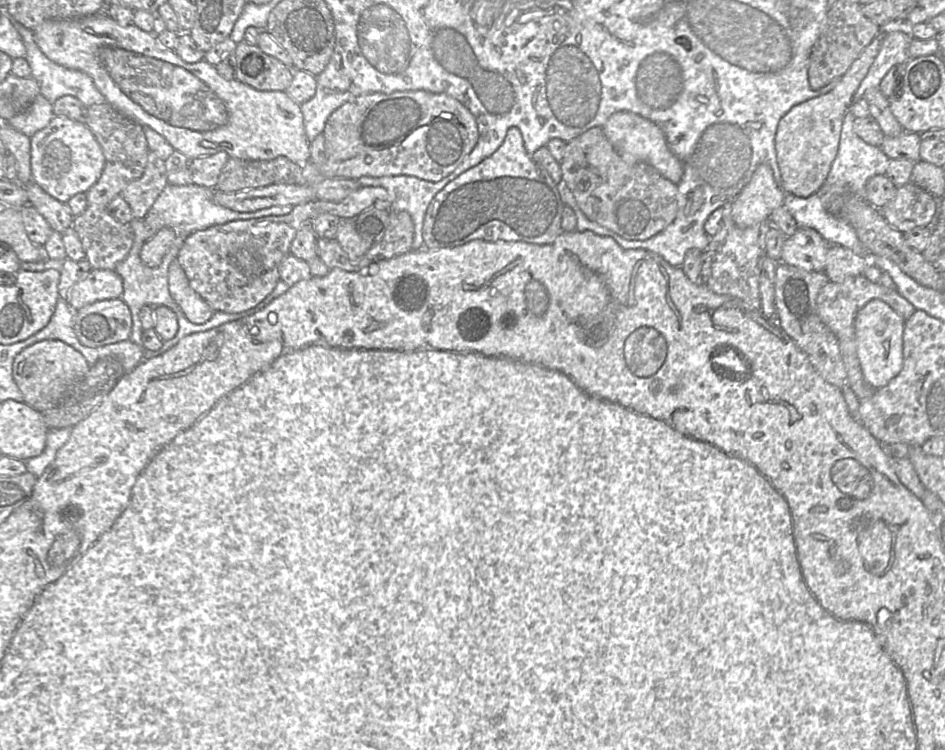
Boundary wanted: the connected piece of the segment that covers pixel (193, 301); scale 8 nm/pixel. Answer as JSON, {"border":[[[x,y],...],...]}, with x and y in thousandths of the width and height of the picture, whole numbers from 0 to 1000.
{"border":[[[184,347],[179,355],[179,389],[197,425],[203,432],[215,432],[226,419],[226,415],[200,380],[196,363]]]}

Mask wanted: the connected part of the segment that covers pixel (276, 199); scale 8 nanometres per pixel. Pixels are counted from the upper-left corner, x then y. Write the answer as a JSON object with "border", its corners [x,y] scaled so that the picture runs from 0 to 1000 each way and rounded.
{"border":[[[295,244],[250,257],[229,256],[226,268],[250,283],[270,283],[288,275],[312,275],[334,267],[330,249]]]}

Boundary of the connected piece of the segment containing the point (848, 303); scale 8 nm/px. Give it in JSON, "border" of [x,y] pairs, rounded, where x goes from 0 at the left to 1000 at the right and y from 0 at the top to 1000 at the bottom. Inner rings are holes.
{"border":[[[915,368],[896,369],[889,376],[877,375],[868,388],[865,396],[865,416],[870,429],[885,448],[892,484],[897,501],[897,513],[909,533],[923,528],[925,517],[921,516],[914,503],[907,472],[905,449],[905,424],[907,417],[922,400],[930,399],[939,404],[952,419],[957,427],[961,427],[969,415],[968,409],[953,395],[948,385],[941,385],[920,375]]]}

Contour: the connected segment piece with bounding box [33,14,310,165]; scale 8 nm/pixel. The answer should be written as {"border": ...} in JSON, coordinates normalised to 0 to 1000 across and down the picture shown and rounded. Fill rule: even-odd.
{"border":[[[101,19],[98,21],[81,25],[51,27],[38,36],[37,40],[35,40],[35,45],[38,59],[50,77],[67,89],[84,93],[93,99],[97,104],[103,119],[111,129],[113,137],[147,167],[157,168],[164,173],[175,184],[185,201],[190,203],[201,212],[238,203],[243,211],[259,215],[283,215],[293,209],[302,209],[314,220],[320,220],[327,215],[328,191],[325,187],[322,172],[321,152],[317,144],[319,140],[311,136],[302,121],[275,121],[257,112],[250,105],[238,107],[232,100],[229,89],[224,88],[216,79],[207,84],[197,84],[185,71],[184,67],[172,61],[163,44],[156,44],[142,32],[129,35],[114,19]]]}

